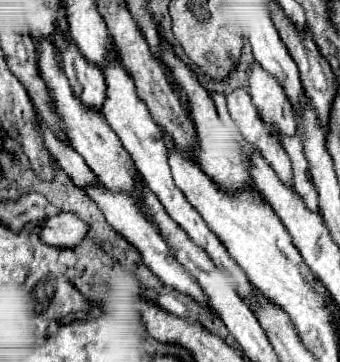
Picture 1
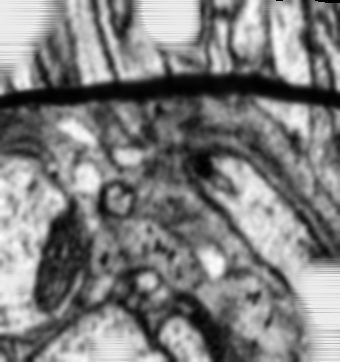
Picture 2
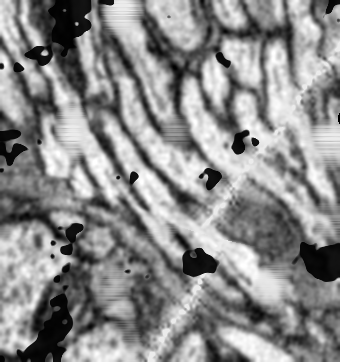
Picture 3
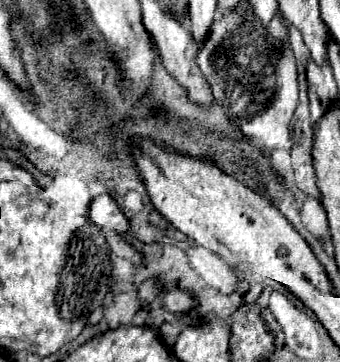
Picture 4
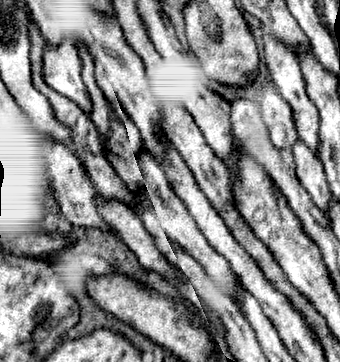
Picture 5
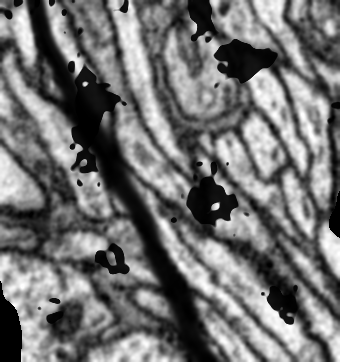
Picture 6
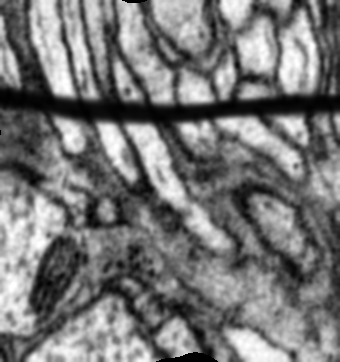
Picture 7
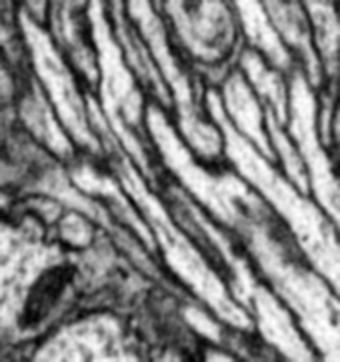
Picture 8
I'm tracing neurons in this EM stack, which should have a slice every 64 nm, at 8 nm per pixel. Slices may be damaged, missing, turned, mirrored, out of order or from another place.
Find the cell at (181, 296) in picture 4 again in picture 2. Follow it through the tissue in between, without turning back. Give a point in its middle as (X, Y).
(144, 282)

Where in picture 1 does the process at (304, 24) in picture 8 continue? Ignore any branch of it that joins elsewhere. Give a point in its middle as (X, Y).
(316, 74)

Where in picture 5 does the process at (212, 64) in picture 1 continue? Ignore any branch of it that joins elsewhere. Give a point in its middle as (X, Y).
(215, 30)

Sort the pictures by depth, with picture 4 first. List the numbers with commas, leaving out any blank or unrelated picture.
4, 2, 7, 3, 8, 1, 6, 5

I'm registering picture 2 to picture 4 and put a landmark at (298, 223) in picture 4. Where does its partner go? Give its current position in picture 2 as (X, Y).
(316, 217)

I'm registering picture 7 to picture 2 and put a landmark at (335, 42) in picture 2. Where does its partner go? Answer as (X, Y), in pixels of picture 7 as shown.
(337, 33)

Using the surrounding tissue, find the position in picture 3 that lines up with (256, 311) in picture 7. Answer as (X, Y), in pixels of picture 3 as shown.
(273, 320)

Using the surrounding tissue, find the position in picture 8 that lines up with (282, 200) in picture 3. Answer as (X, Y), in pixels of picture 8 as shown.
(290, 212)

